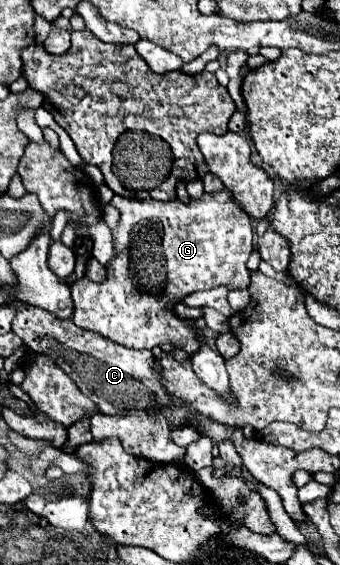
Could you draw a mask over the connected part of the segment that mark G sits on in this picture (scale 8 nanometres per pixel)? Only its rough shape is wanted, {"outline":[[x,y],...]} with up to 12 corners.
{"outline":[[228,189],[114,195],[108,279],[72,321],[130,349],[200,343],[172,305],[246,289],[252,225]]}

